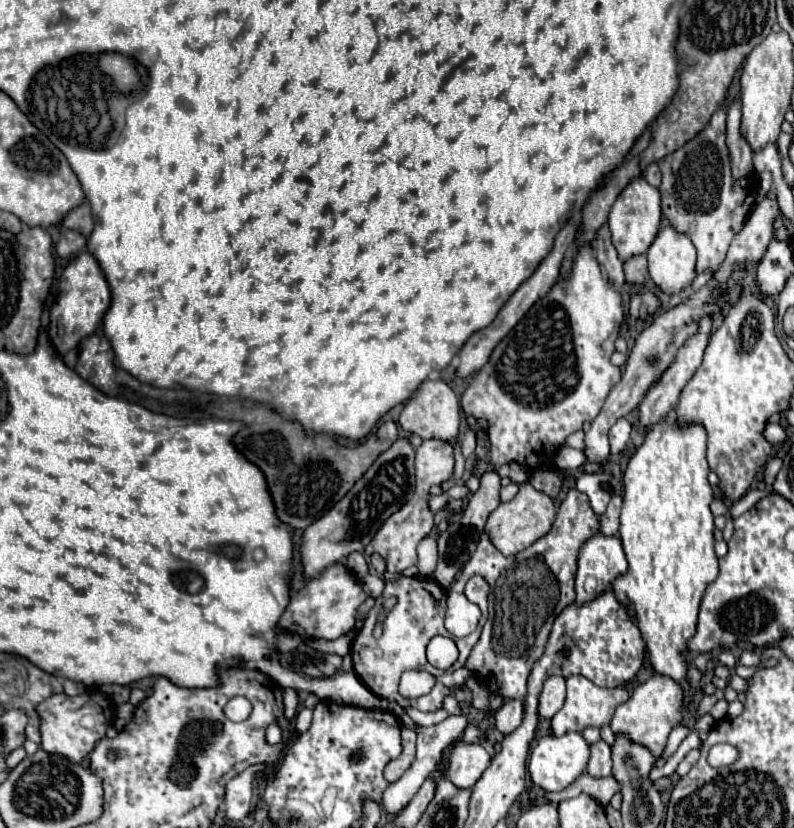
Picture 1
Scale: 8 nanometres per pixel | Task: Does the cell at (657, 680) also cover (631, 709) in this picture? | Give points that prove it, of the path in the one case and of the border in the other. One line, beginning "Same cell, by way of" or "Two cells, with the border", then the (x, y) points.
Same cell, by way of (644, 694)

